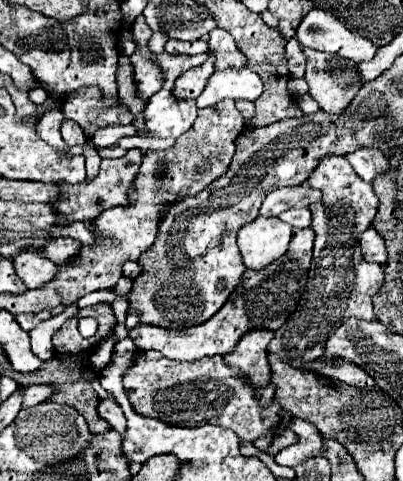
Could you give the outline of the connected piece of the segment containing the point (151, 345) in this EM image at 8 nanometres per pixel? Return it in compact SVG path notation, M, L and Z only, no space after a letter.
M312 228L296 230L290 242L290 250L286 252L286 258L282 258L282 262L274 262L274 266L266 266L266 270L246 270L242 282L230 294L232 298L208 322L184 330L166 330L150 324L138 324L130 330L130 338L134 340L138 350L158 350L170 360L200 360L206 356L228 354L228 350L232 350L238 344L238 338L246 334L246 330L278 330L286 322L286 318L296 310L298 298L306 288L308 268L312 260L312 244Z

